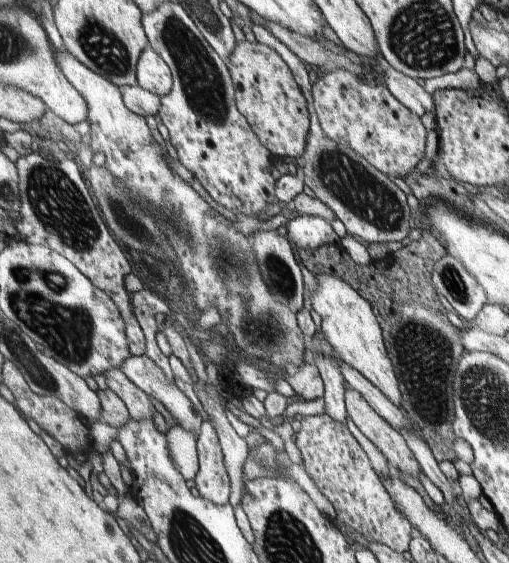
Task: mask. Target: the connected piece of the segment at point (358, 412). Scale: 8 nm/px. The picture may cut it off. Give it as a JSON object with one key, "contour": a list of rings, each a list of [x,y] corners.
{"contour":[[[346,386],[344,400],[346,411],[356,427],[386,457],[390,468],[402,470],[429,485],[424,475],[420,473],[423,470],[415,454],[411,448],[408,448],[407,442],[399,431],[379,416],[360,392]]]}

